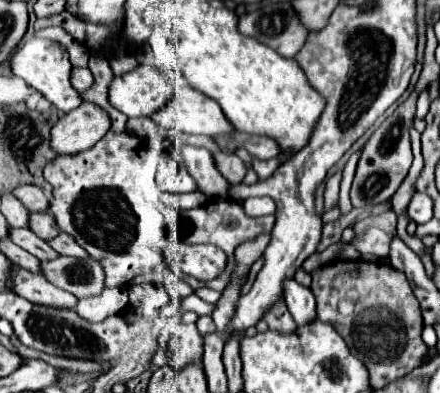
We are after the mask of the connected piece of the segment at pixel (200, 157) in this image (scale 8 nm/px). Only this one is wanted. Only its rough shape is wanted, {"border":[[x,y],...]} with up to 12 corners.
{"border":[[183,147],[189,175],[209,199],[227,197],[211,151]]}

